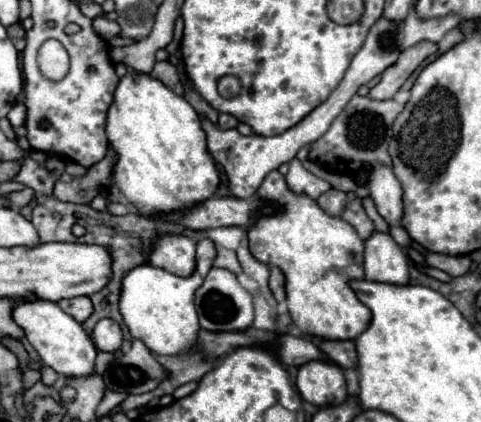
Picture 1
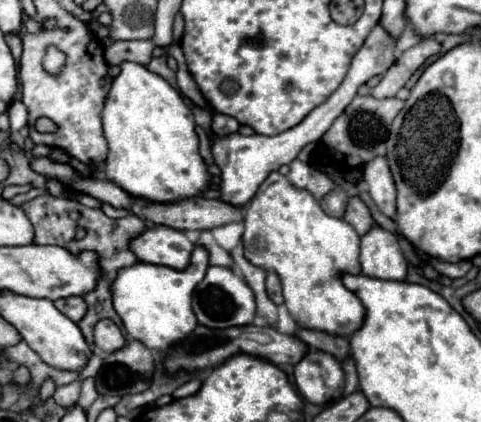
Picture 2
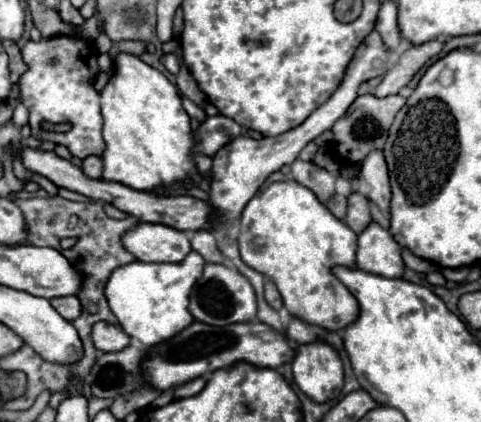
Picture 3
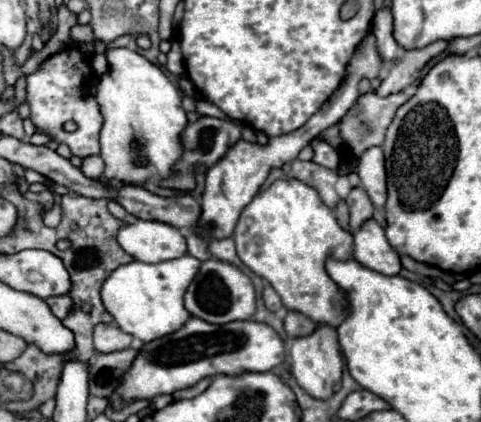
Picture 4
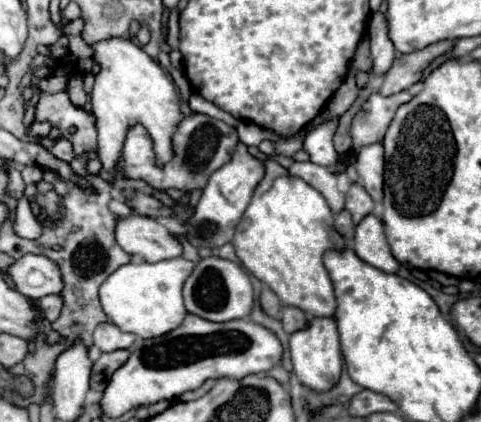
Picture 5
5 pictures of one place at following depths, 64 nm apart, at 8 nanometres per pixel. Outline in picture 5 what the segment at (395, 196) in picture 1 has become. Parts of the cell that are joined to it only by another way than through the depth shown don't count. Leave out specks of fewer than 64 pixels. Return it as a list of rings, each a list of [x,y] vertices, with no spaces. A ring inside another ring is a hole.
[[[382,144],[364,146],[358,152],[356,160],[358,184],[366,188],[374,202],[382,202],[384,198],[384,148]]]

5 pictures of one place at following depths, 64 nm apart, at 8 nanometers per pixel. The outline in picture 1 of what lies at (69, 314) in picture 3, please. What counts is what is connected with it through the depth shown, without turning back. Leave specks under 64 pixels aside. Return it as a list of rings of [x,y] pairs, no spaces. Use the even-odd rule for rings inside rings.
[[[78,296],[78,298],[68,298],[68,300],[60,300],[58,306],[70,314],[76,322],[84,322],[88,320],[88,316],[92,314],[92,300],[88,296]]]

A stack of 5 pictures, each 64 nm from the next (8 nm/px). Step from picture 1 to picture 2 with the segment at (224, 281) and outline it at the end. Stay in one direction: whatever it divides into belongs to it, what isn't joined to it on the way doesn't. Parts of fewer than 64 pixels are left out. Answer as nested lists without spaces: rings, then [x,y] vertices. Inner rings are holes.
[[[222,266],[208,268],[204,280],[194,290],[192,306],[198,316],[198,322],[208,328],[244,326],[244,324],[250,324],[256,316],[256,302],[254,302],[254,292],[250,290],[250,286],[234,270],[222,268]]]

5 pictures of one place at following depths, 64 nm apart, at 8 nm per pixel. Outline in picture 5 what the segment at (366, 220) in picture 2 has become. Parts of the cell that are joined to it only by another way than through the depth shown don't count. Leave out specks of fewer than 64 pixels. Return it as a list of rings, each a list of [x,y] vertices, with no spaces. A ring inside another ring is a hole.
[[[352,184],[346,194],[346,210],[352,214],[352,222],[358,224],[364,216],[374,212],[374,202],[360,184]]]

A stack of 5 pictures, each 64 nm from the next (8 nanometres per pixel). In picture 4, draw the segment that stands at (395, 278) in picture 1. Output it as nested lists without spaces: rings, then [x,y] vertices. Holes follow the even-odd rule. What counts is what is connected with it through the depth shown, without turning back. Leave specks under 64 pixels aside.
[[[374,218],[354,232],[354,258],[358,264],[386,276],[396,276],[402,270],[398,252],[390,246],[384,228]]]

